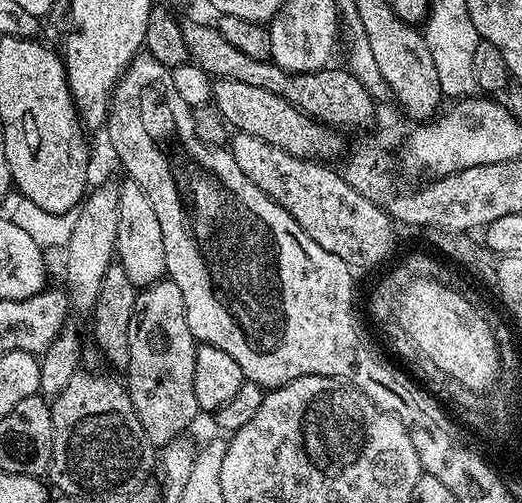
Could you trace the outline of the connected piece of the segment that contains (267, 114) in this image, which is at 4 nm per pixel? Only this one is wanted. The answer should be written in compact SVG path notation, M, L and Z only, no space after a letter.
M215 79L211 85L211 99L217 110L223 114L223 119L227 123L232 123L236 132L261 137L261 141L269 141L285 153L293 153L302 159L314 159L319 161L331 161L331 158L343 147L343 139L338 135L334 126L328 125L312 115L307 115L304 111L298 111L289 101L277 97L277 93L269 93L269 89L256 89L253 85L245 85L245 81L233 81L232 79Z

